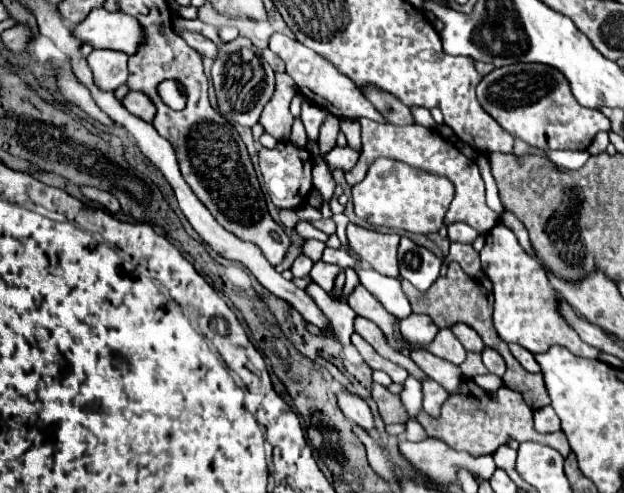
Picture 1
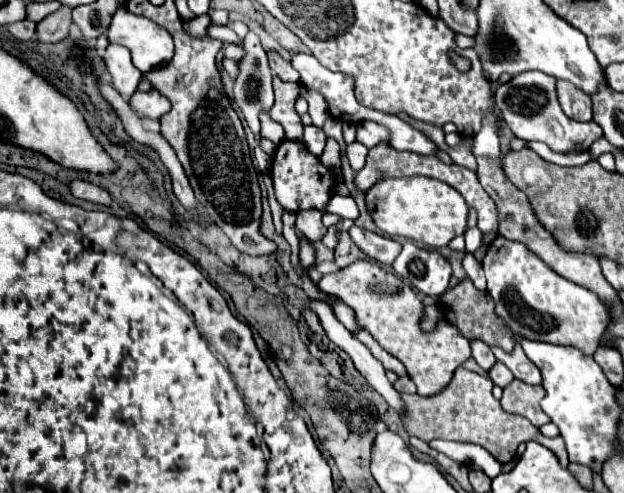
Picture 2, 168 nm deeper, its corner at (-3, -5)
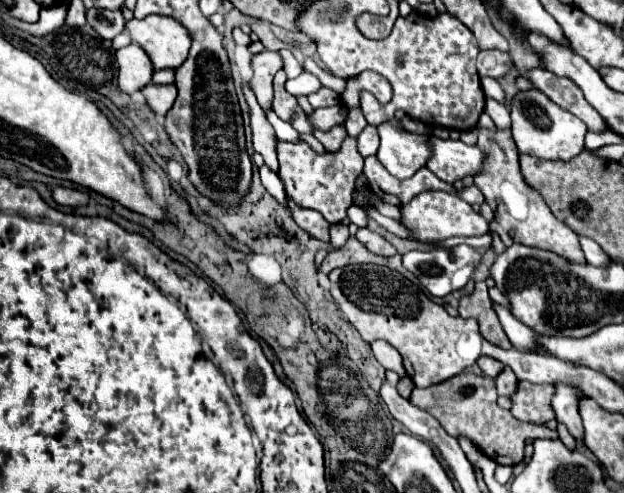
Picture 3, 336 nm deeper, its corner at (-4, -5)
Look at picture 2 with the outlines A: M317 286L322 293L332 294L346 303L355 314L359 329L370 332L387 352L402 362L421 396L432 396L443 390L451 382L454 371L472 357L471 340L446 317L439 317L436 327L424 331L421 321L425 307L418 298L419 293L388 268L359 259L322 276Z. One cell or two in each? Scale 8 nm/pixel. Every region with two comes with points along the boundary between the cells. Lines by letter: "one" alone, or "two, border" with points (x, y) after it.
A: one

